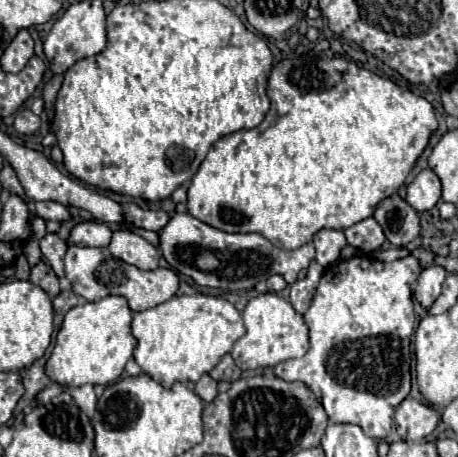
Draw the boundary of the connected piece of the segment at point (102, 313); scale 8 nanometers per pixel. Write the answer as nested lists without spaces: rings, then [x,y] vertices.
[[[105,296],[99,302],[87,302],[83,306],[71,308],[57,332],[55,348],[45,364],[45,374],[51,382],[65,388],[75,388],[83,384],[109,384],[115,382],[127,360],[133,356],[135,338],[131,334],[131,318],[125,298]]]

